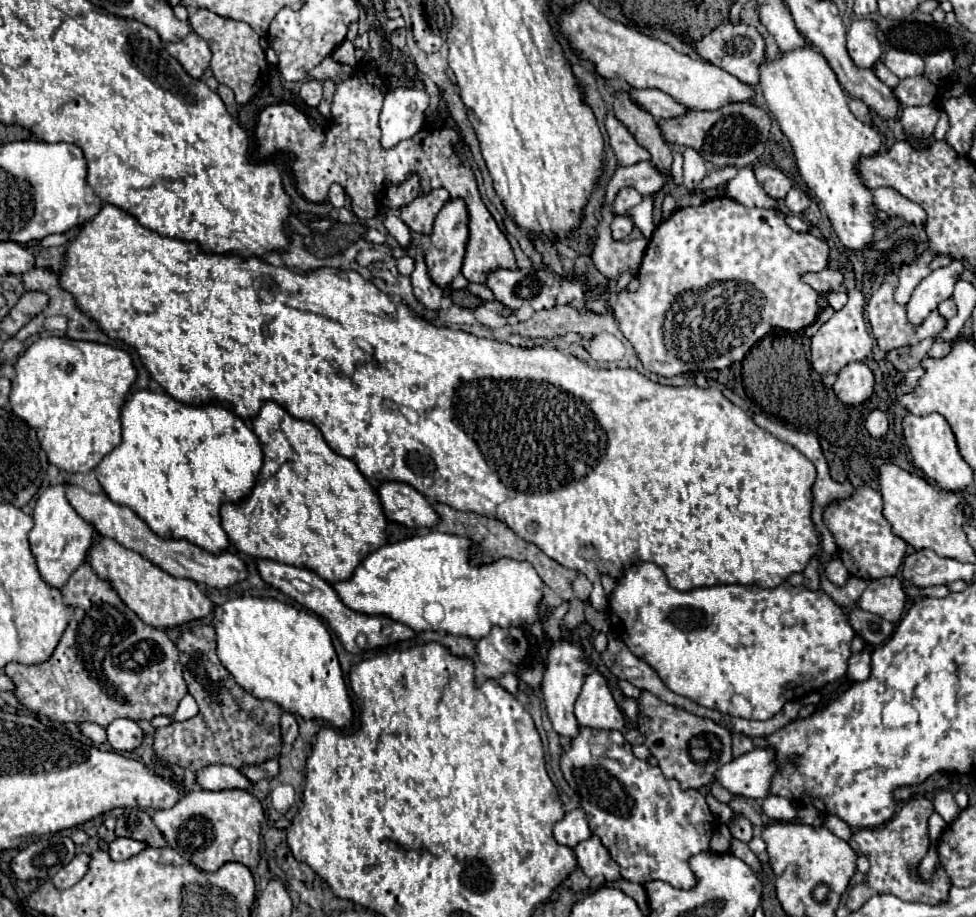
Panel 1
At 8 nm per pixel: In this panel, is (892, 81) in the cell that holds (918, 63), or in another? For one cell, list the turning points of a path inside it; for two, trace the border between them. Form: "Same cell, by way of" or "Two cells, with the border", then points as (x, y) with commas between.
Two cells, with the border (882, 60), (883, 63), (896, 76), (898, 76), (899, 79), (901, 79)

